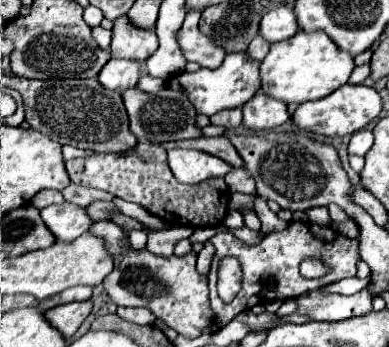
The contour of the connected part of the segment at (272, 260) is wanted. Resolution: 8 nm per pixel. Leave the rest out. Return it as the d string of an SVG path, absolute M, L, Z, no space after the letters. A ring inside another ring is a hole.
M291 222L285 230L271 232L267 236L263 236L263 240L255 246L249 246L249 244L241 242L239 238L235 238L229 232L219 232L211 240L213 240L213 246L215 246L215 256L213 256L211 270L209 270L207 278L209 278L209 292L211 292L211 308L217 314L217 326L219 328L229 324L237 314L253 308L259 302L289 300L289 298L305 294L307 290L311 292L311 290L323 288L327 284L333 284L341 278L355 276L357 274L357 262L361 260L357 238L347 238L343 234L337 234L331 226L319 226L319 224L313 224L313 222ZM227 254L235 256L243 266L243 288L231 304L223 304L223 300L219 298L217 288L215 288L215 284L217 284L217 264ZM307 256L321 256L331 266L331 272L323 278L317 278L317 280L303 278L299 274L299 264Z

